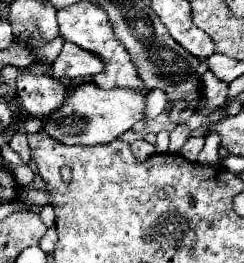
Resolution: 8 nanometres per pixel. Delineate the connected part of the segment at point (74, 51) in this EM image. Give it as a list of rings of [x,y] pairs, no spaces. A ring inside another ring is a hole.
[[[64,42],[60,56],[52,64],[52,72],[56,78],[70,80],[88,80],[100,70],[104,70],[104,62],[72,42]]]

